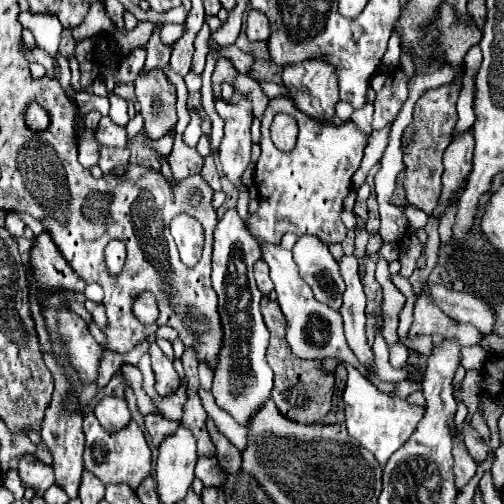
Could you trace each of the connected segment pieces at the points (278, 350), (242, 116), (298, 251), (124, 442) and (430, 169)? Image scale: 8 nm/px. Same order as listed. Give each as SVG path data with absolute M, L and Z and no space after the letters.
M268 296L262 298L260 310L264 316L264 322L270 330L270 346L266 352L268 366L274 372L274 388L272 388L272 400L282 416L288 416L288 420L300 422L300 424L318 424L332 406L332 388L334 388L334 376L324 374L320 368L318 360L298 360L286 340L284 340L284 330L286 330L286 320L280 312L278 302L268 300Z
M220 98L215 101L215 109L220 114L220 118L224 118L224 122L226 122L218 158L220 158L220 164L222 164L226 178L230 182L234 182L236 186L240 186L240 190L242 190L236 210L238 210L240 218L246 220L250 216L248 214L250 198L248 198L246 186L240 182L240 176L250 162L250 146L252 146L250 124L254 120L252 106L248 100L232 102Z
M300 236L292 252L294 262L300 268L300 276L312 288L314 298L340 310L344 280L340 276L338 262L332 258L328 248L314 236Z
M92 412L84 414L84 434L86 434L86 450L84 450L84 466L104 484L128 484L134 490L142 484L144 478L152 472L152 452L144 438L144 432L132 420L120 432L108 432L100 426Z
M458 78L454 84L440 86L436 90L426 90L416 106L414 106L414 120L402 134L402 152L404 152L404 192L406 200L426 214L430 214L440 196L440 176L442 176L442 154L452 140L452 130L456 126L456 100L462 88L462 80Z

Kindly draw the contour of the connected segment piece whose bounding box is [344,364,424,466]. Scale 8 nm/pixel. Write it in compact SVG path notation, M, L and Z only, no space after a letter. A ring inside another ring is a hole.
M346 364L348 370L348 386L344 392L344 404L346 404L346 426L352 438L356 438L366 450L370 450L376 460L384 466L392 454L410 438L410 434L416 430L420 418L424 416L424 406L414 406L410 404L406 398L398 398L396 394L384 394L380 390L376 390L354 366Z

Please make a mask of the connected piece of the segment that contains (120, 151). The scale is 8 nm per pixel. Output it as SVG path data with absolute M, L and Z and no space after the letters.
M100 146L98 166L100 166L100 170L104 174L108 174L118 164L128 164L128 158L130 158L130 150L128 148L104 148L104 146Z

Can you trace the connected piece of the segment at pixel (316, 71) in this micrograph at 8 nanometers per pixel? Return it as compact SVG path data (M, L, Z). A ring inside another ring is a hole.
M306 60L284 66L284 86L290 90L296 106L306 116L316 120L330 120L338 102L336 68L326 60Z

